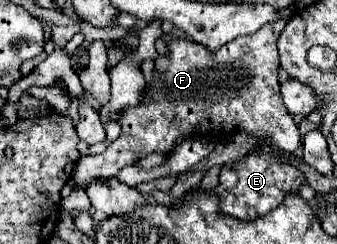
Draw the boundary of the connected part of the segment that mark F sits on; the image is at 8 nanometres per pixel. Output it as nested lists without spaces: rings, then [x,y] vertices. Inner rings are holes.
[[[286,22],[270,24],[270,28],[262,28],[254,36],[242,36],[210,52],[202,44],[194,44],[192,40],[172,40],[168,44],[168,52],[156,58],[156,76],[144,90],[144,98],[138,106],[128,106],[124,110],[116,110],[118,124],[122,126],[122,134],[114,140],[102,154],[96,156],[96,176],[114,176],[124,166],[138,162],[140,158],[158,152],[170,154],[178,146],[178,138],[182,136],[204,136],[208,134],[214,140],[226,140],[238,132],[246,132],[258,138],[258,142],[270,142],[280,152],[294,154],[300,146],[300,130],[292,120],[292,114],[286,112],[286,106],[280,96],[280,60],[278,60],[278,36]]]

